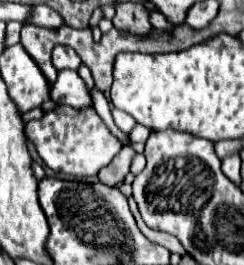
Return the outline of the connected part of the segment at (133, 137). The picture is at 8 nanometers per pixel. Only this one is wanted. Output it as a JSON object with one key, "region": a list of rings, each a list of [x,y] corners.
{"region":[[[137,123],[135,124],[135,128],[129,132],[129,142],[131,142],[131,144],[135,144],[137,142],[146,142],[150,134],[151,130]]]}

